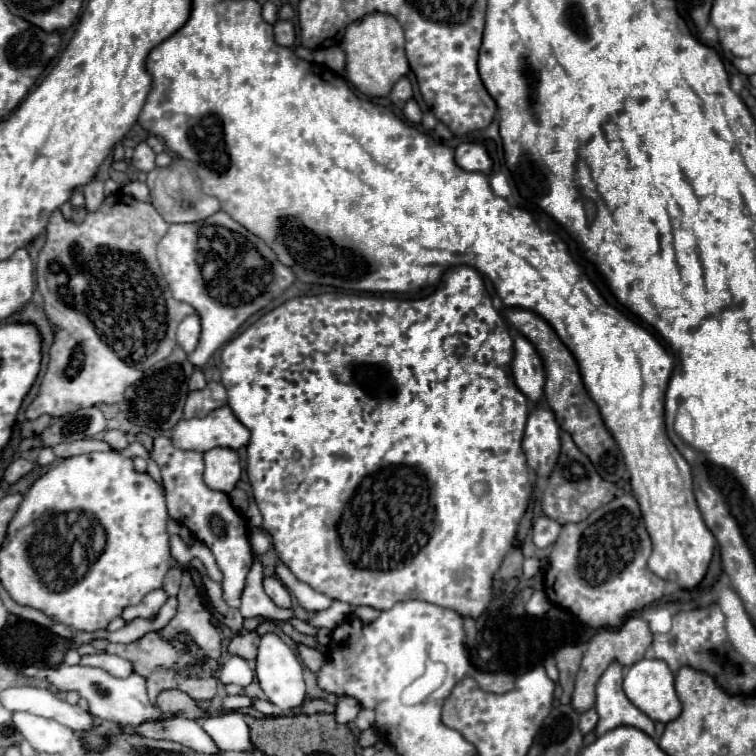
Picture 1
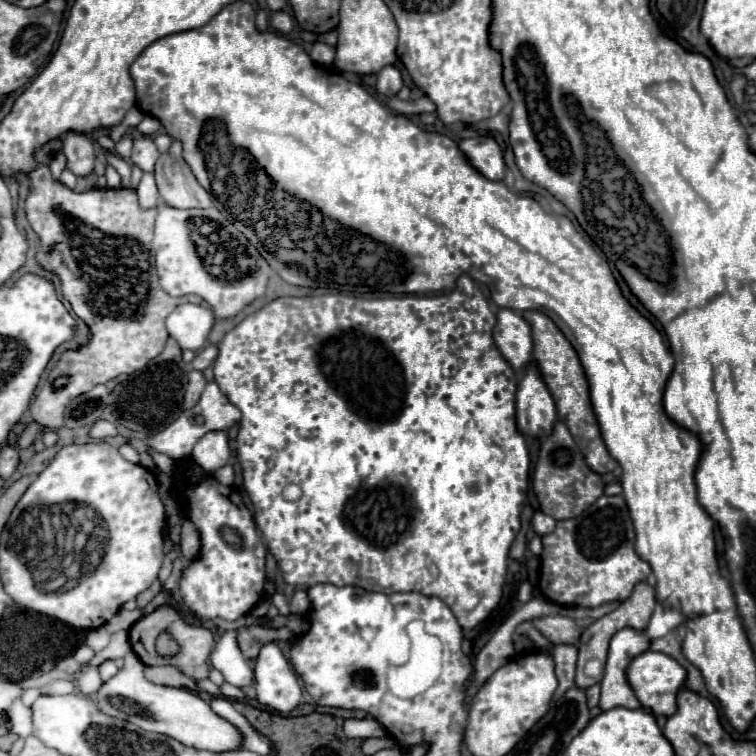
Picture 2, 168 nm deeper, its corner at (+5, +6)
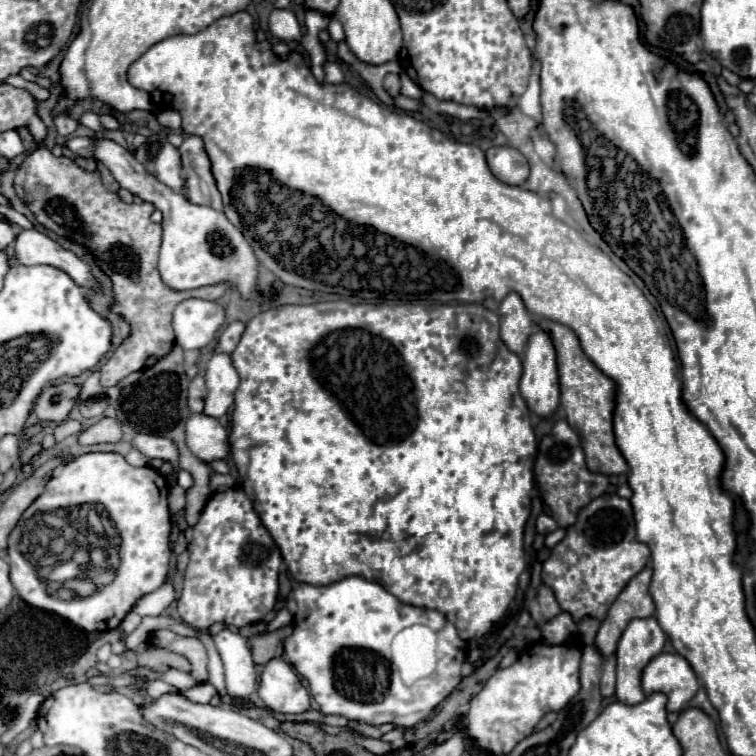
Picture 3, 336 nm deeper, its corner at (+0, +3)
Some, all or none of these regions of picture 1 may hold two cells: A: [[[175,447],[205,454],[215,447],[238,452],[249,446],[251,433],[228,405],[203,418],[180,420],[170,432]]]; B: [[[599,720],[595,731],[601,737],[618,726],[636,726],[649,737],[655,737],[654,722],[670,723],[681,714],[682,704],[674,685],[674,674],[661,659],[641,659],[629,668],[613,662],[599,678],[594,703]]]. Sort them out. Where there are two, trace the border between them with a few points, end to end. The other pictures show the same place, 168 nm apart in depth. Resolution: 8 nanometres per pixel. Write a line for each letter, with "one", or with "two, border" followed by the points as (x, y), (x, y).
A: one
B: two, border (625, 669), (621, 684), (622, 691), (653, 722)

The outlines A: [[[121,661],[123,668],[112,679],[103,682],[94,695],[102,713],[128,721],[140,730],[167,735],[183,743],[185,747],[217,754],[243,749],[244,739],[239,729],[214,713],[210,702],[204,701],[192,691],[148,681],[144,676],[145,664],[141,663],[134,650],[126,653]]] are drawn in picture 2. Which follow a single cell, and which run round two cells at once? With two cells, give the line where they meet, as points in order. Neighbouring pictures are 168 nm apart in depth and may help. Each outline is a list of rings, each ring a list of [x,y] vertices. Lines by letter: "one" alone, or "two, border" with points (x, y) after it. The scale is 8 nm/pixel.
A: one

